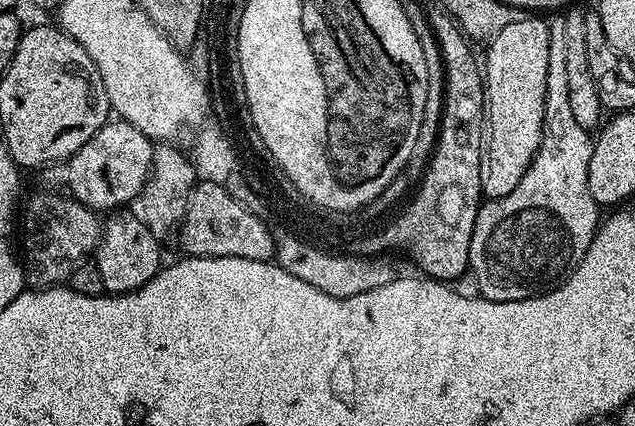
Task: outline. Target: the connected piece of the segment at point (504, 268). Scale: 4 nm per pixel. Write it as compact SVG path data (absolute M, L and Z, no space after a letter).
M562 16L551 17L549 23L548 76L540 148L528 172L524 172L524 180L520 180L520 184L516 184L508 196L483 201L472 228L469 271L474 274L479 285L479 295L489 302L519 302L553 290L562 279L570 275L571 270L582 263L600 225L600 207L596 200L592 200L592 192L588 192L588 160L592 160L594 151L592 134L591 131L580 128L568 101L568 72L565 68L567 58L564 48L566 20Z

